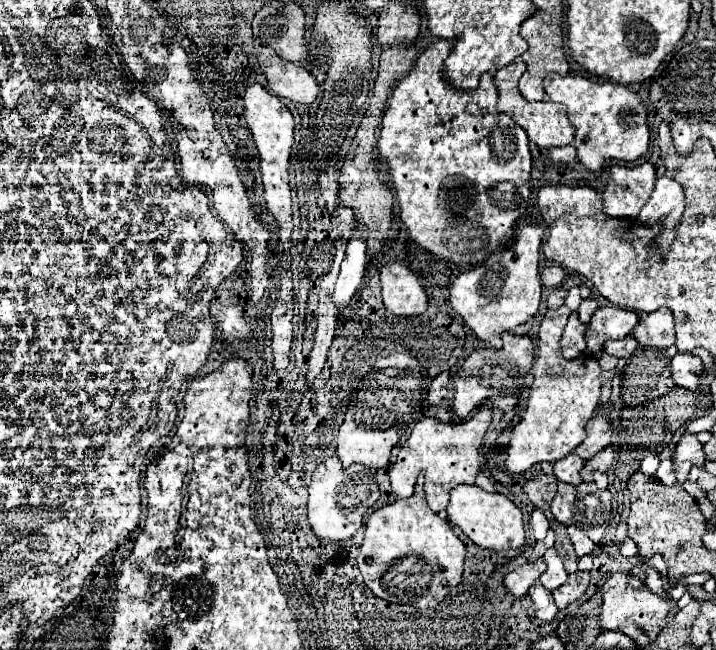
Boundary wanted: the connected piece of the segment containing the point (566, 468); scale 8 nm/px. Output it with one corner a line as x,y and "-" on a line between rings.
568,454
564,456
564,460
558,460
554,464
554,476
560,480
560,482
566,482
566,484
574,484
578,486
582,480
580,480
580,468
584,466
584,460
578,458
576,454

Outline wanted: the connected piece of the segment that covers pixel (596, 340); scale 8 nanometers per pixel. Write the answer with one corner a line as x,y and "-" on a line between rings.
600,306
586,330
588,352
596,354
602,350
606,340
618,340
632,332
638,324
638,314
634,310
616,308
616,306

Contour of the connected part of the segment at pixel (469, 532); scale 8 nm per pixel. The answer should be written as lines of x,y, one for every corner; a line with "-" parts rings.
460,484
450,494
450,502
446,506
448,520
460,528
464,528
464,534
478,546
488,550
508,550
518,548
526,542
524,538
524,524
522,524
522,512
520,508
510,502
504,494
498,492
486,492
478,486
466,486

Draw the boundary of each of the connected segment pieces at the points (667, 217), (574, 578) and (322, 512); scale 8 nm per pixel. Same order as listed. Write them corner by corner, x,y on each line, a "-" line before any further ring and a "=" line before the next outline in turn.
666,176
656,180
652,196
638,214
638,222
646,226
660,226
660,232
650,240
652,252
664,252
672,246
684,212
684,194
676,180
=
578,570
578,572
570,574
568,580
566,580
560,588
556,588
556,590
552,592
556,606
562,610
562,608
566,608
570,602
574,602
574,600
578,600
580,596
584,596
588,584
590,584
590,574
588,574
588,572
580,572
580,570
=
336,456
318,464
318,468
312,474
312,484
308,492
310,496
306,510
308,510
308,524
312,532
322,540
338,540
338,542
348,540
358,532
366,514
364,510
368,510
380,496
378,484
374,480
374,470
362,464
352,464
348,468
342,468
342,462

